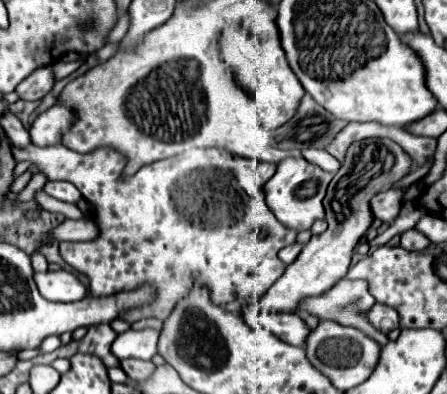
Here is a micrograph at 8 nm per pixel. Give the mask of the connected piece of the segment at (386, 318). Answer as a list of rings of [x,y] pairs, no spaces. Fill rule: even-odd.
[[[376,303],[372,313],[368,313],[368,319],[372,321],[372,325],[382,331],[382,333],[388,333],[396,327],[400,327],[400,317],[398,317],[398,311],[388,307],[388,305],[382,305],[382,303]]]

